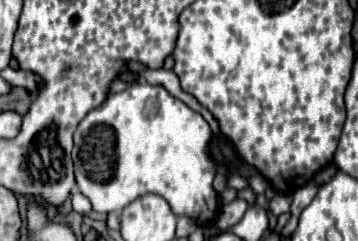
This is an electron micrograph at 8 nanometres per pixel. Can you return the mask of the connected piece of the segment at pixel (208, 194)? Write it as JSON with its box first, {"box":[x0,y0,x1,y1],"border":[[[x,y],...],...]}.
{"box":[72,83,218,225],"border":[[[148,83],[130,85],[126,91],[110,95],[80,121],[72,149],[76,185],[98,213],[120,213],[134,199],[154,193],[164,197],[176,215],[186,215],[196,219],[200,225],[208,225],[218,215],[218,197],[212,189],[216,171],[206,153],[210,135],[212,131],[202,115],[172,97],[164,87],[152,87]]]}

